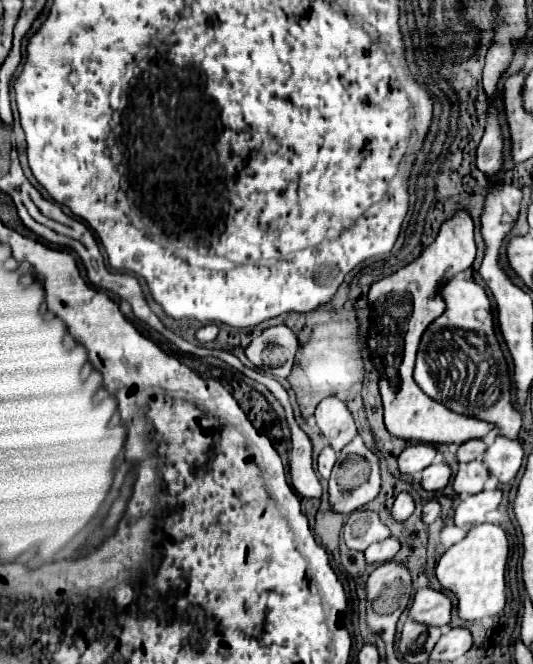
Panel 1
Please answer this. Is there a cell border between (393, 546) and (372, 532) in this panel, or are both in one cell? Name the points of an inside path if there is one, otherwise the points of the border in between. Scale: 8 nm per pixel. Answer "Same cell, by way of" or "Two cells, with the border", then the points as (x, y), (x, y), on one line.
Two cells, with the border (364, 553), (364, 551), (369, 546), (371, 546), (371, 544), (383, 542), (383, 540), (386, 540), (388, 537), (390, 537)

